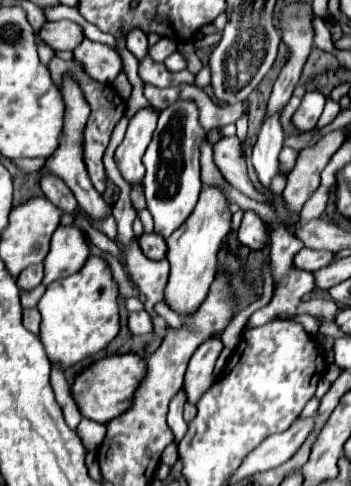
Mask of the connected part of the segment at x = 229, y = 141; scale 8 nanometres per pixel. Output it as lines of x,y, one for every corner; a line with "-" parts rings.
228,124
221,128
223,138
221,142
217,142
213,146
215,152
215,164
221,170
225,182
229,182
233,188
237,188
241,194
261,202
261,204
273,204
265,194
257,192
257,188
253,186
253,182
247,176
247,168
245,168
245,160
241,158
241,142
236,135
235,124

